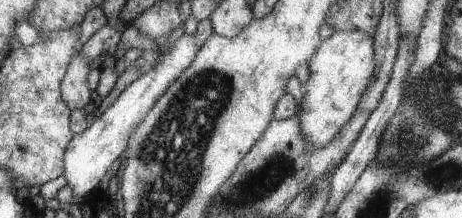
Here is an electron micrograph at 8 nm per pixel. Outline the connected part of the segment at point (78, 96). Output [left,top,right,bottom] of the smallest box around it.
[61,52,90,110]

